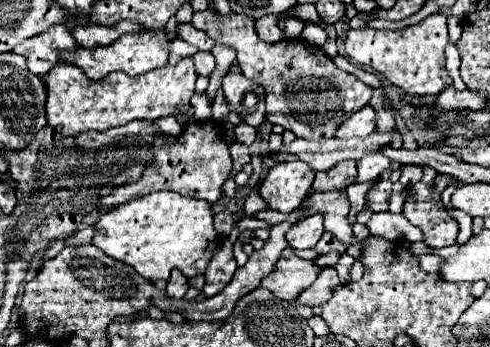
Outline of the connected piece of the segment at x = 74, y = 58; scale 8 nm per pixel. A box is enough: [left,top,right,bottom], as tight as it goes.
[60,30,170,80]

